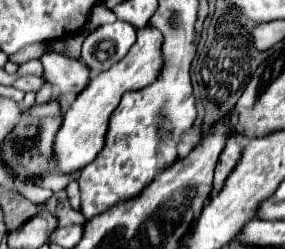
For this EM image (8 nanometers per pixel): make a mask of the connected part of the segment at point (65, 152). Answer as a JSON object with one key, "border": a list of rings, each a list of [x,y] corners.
{"border":[[[145,25],[143,29],[137,29],[137,41],[131,47],[131,51],[125,55],[125,59],[121,59],[111,69],[93,77],[87,89],[65,111],[63,125],[55,137],[55,157],[63,173],[81,171],[87,163],[91,163],[99,155],[105,143],[105,133],[109,127],[111,111],[117,109],[123,93],[143,89],[159,77],[163,69],[161,45],[163,45],[163,35],[153,25]]]}

